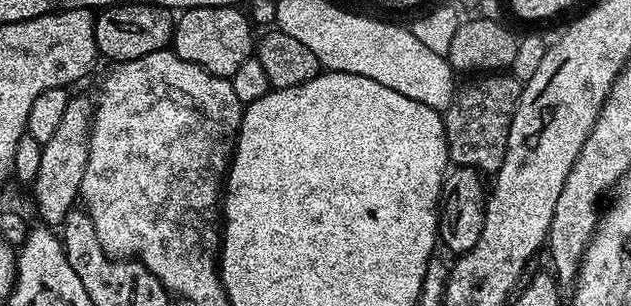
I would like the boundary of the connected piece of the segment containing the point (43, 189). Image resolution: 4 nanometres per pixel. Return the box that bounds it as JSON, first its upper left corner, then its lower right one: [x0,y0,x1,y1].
[30,95,94,225]

